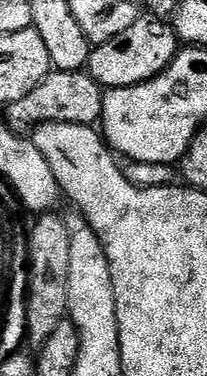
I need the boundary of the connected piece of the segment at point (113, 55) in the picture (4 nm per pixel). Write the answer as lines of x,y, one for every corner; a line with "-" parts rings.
141,16
130,24
130,28
126,28
126,32
118,32
114,40
92,47
86,72
105,91
130,88
157,78
173,62
181,46
181,41
167,21

